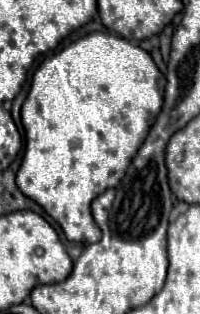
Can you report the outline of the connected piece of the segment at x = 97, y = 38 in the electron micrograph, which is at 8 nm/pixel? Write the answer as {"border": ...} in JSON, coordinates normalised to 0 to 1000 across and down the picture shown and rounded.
{"border":[[[455,105],[235,182],[165,232],[145,303],[105,341],[125,494],[85,545],[95,602],[185,640],[315,729],[345,768],[475,774],[505,736],[455,685],[455,640],[545,596],[585,596],[675,487],[725,449],[815,334],[825,245],[755,175],[635,124],[555,105]]]}

